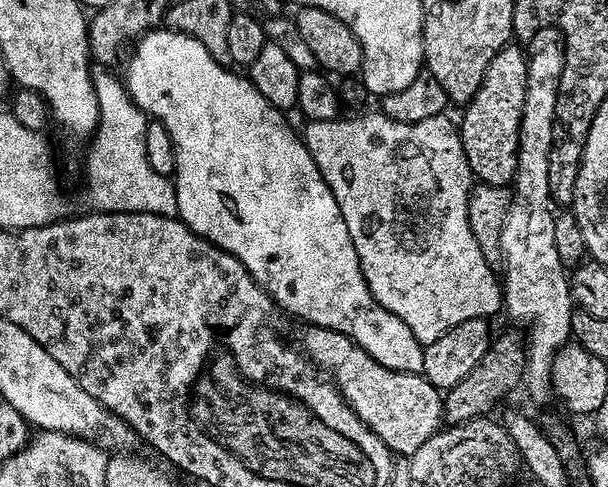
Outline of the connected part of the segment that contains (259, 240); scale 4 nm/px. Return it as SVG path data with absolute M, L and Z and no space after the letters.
M159 26L147 32L145 36L139 36L133 48L134 53L131 54L130 61L126 64L126 76L124 75L126 93L132 98L135 106L146 113L147 117L159 120L172 138L172 146L176 154L176 166L172 179L174 193L178 199L180 219L198 236L210 240L216 247L236 257L248 270L248 274L252 274L255 282L265 288L266 293L283 313L291 312L292 315L299 316L306 324L315 324L321 328L334 328L337 332L351 336L362 349L372 354L372 358L376 358L376 362L392 370L421 373L423 345L419 344L412 330L408 330L408 326L404 326L400 318L384 310L384 306L380 306L368 290L368 284L360 270L360 260L356 258L356 248L352 246L352 234L348 234L348 222L344 222L344 214L340 214L340 206L328 182L324 182L312 154L306 149L305 139L299 133L297 136L290 129L290 124L286 121L287 113L283 109L272 106L268 98L264 98L264 94L260 94L260 90L256 90L256 86L245 75L237 76L236 73L229 72L231 69L227 65L216 62L216 58L212 58L212 54L208 54L208 50L204 50L204 46L196 42L196 38L188 38L188 34L171 32L169 28Z

